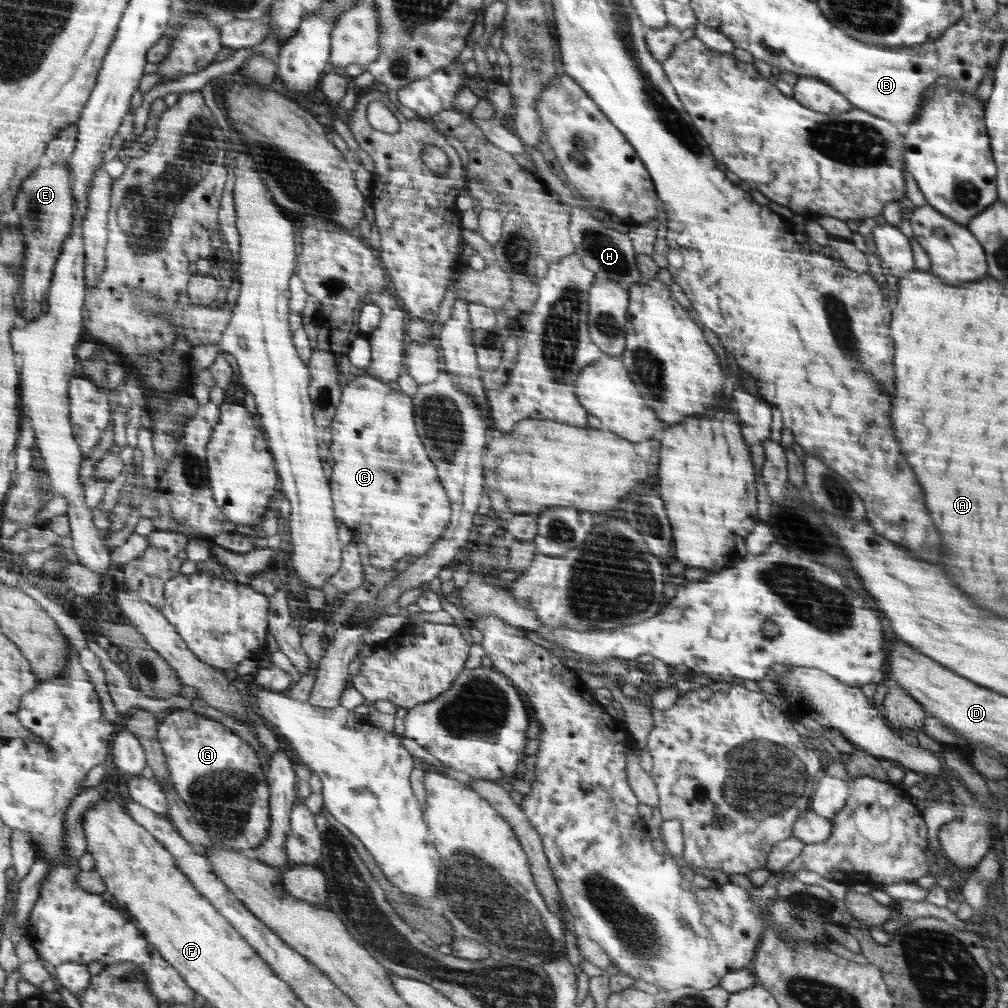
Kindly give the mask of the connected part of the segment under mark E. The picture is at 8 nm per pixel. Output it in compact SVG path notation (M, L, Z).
M69 161L54 163L53 167L38 169L24 182L19 194L18 206L15 211L19 214L20 226L27 240L27 260L24 266L23 275L23 323L35 321L44 312L44 300L49 296L56 274L56 265L59 263L60 255L63 254L64 245L72 236L76 220L76 197L75 197L74 175L72 175Z

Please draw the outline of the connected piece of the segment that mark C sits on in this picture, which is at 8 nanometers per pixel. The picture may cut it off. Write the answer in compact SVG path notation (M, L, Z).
M367 374L357 376L341 390L341 399L330 427L332 443L329 445L329 456L332 463L332 496L336 496L336 498L334 498L335 516L344 526L352 530L353 535L356 535L359 540L362 540L362 542L368 546L368 550L370 550L370 560L367 564L378 571L390 571L390 569L396 567L398 561L404 559L406 556L415 555L418 558L426 555L436 543L443 539L443 533L447 530L446 526L449 526L451 522L451 499L448 500L448 496L446 496L446 492L444 492L446 489L442 488L442 484L440 484L440 480L438 480L438 474L436 474L436 468L434 468L434 464L428 460L428 453L424 448L424 443L418 436L417 428L415 427L411 396L397 390L394 385L386 384L383 380L376 377Z

